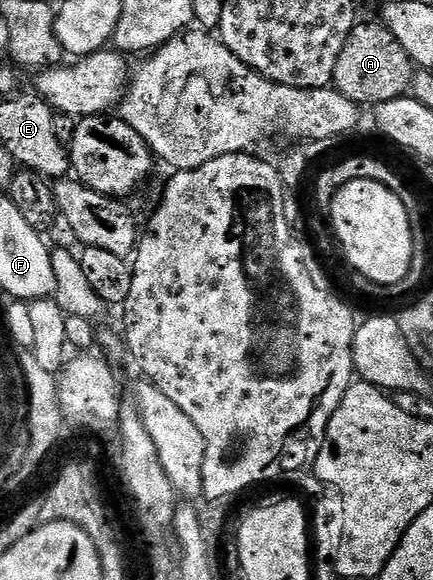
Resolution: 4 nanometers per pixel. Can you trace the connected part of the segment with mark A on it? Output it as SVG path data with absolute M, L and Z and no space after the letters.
M357 22L349 38L345 38L345 46L341 46L333 87L355 104L374 106L408 95L412 75L413 65L409 54L405 54L405 46L393 38L391 31L382 22Z

